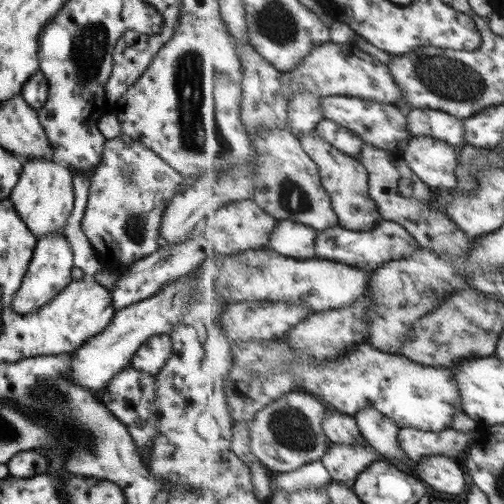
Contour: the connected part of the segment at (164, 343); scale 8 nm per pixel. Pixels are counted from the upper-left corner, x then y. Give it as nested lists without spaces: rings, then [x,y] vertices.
[[[154,335],[134,352],[129,366],[155,376],[173,353],[170,335]]]

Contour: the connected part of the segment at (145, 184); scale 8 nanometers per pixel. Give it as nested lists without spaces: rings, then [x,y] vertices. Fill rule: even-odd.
[[[122,133],[107,140],[102,158],[91,178],[87,206],[82,217],[82,232],[85,232],[98,253],[98,260],[104,266],[123,272],[137,260],[156,252],[161,243],[159,230],[163,213],[184,180],[178,171],[140,141]],[[122,172],[128,172],[130,177],[124,177]]]

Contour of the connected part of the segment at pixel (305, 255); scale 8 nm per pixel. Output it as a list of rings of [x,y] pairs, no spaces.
[[[293,220],[280,221],[273,232],[270,248],[284,256],[296,259],[314,259],[317,257],[319,231],[307,224]]]

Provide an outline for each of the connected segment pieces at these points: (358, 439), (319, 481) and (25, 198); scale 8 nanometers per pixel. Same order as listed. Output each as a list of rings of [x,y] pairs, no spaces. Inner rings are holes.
[[[333,407],[330,408],[329,414],[324,420],[323,428],[332,443],[367,444],[367,446],[372,446],[362,435],[357,419]]]
[[[320,460],[300,468],[298,471],[279,474],[275,481],[280,486],[280,490],[296,492],[296,490],[306,490],[308,487],[322,488],[322,486],[331,485],[333,475],[323,460]]]
[[[34,157],[34,159],[23,162],[22,174],[12,189],[9,199],[13,203],[16,213],[20,215],[20,219],[34,233],[36,240],[46,237],[48,233],[64,235],[64,225],[72,213],[75,202],[73,174],[74,172],[69,167],[64,168],[64,166],[54,163],[52,158]]]

